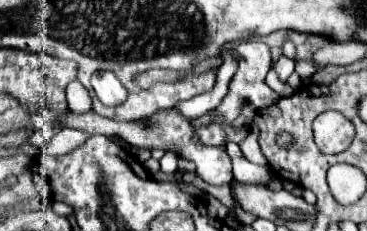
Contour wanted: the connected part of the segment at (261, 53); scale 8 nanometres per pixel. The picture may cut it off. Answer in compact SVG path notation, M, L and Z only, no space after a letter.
M248 40L248 42L236 42L236 44L234 44L234 50L236 50L238 56L240 56L240 68L238 68L236 76L234 76L232 82L230 82L230 92L228 92L228 96L220 102L218 108L206 112L204 116L200 116L198 120L192 122L196 128L204 128L204 126L212 124L212 122L214 122L214 114L218 114L218 118L222 116L224 120L234 121L238 117L238 108L240 108L240 102L242 102L242 100L248 100L252 106L256 106L256 109L262 109L272 105L280 98L279 95L265 83L265 77L268 70L270 70L270 66L272 66L270 48L268 48L264 42L260 42L260 40Z

